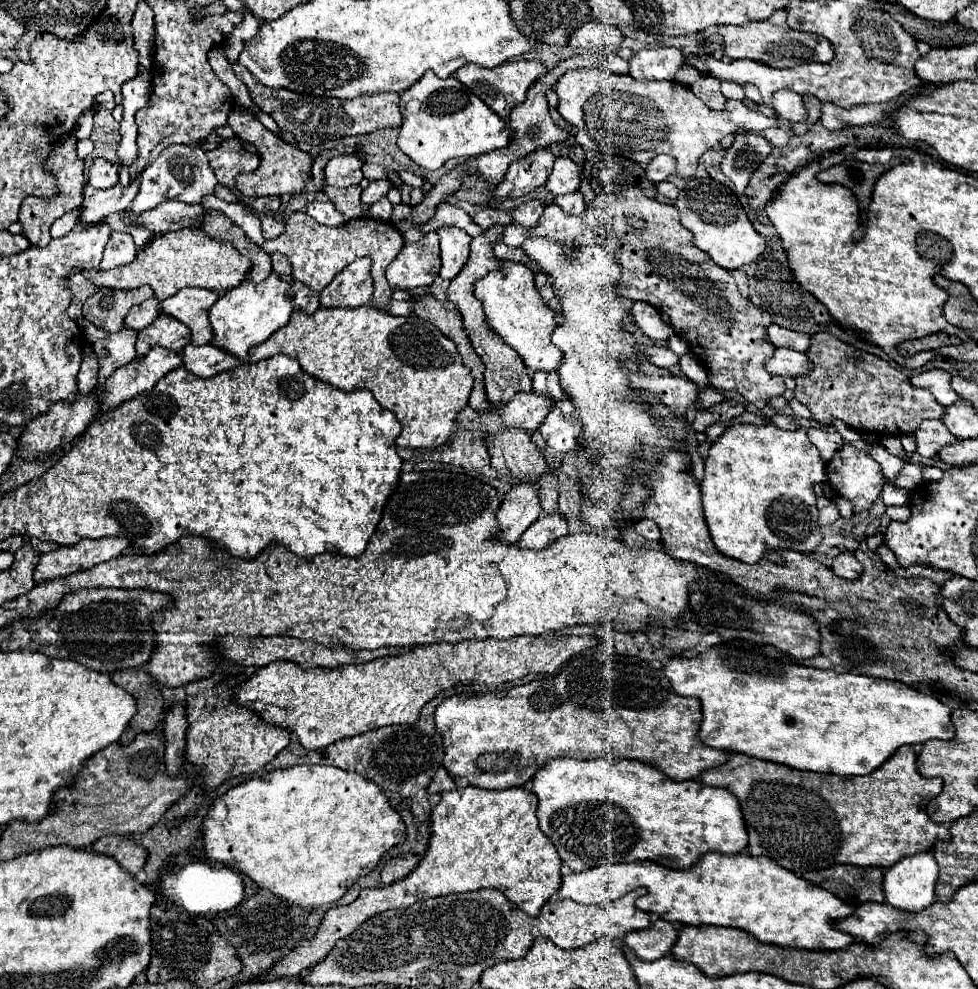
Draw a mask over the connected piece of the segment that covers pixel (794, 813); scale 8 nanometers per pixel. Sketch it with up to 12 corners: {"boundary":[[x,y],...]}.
{"boundary":[[902,746],[866,776],[730,754],[748,854],[802,876],[948,840]]}

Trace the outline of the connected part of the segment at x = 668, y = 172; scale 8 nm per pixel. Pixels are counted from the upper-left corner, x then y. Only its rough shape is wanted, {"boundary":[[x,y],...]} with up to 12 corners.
{"boundary":[[656,156],[646,166],[652,182],[662,182],[676,172],[676,158]]}

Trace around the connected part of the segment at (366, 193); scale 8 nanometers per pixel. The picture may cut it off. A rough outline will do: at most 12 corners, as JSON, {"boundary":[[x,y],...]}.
{"boundary":[[372,180],[362,190],[362,204],[374,204],[386,196],[392,182]]}

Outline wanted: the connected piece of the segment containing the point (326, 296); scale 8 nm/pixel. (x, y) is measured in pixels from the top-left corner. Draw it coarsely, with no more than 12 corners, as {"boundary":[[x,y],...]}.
{"boundary":[[368,258],[320,292],[324,308],[358,308],[372,296]]}

